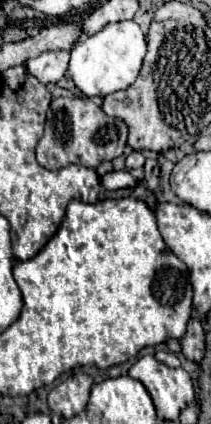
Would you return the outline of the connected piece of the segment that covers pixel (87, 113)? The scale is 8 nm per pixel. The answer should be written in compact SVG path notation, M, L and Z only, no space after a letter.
M54 98L46 110L46 130L36 148L36 160L48 170L80 164L96 170L100 162L122 156L128 128L118 118L108 118L100 106L88 98Z

